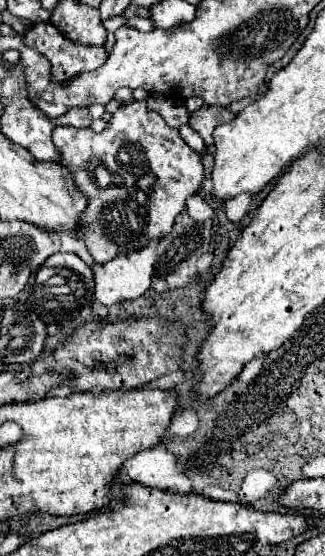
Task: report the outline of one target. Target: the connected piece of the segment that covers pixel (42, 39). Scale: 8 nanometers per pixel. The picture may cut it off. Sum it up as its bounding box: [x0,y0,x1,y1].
[24,22,108,83]

